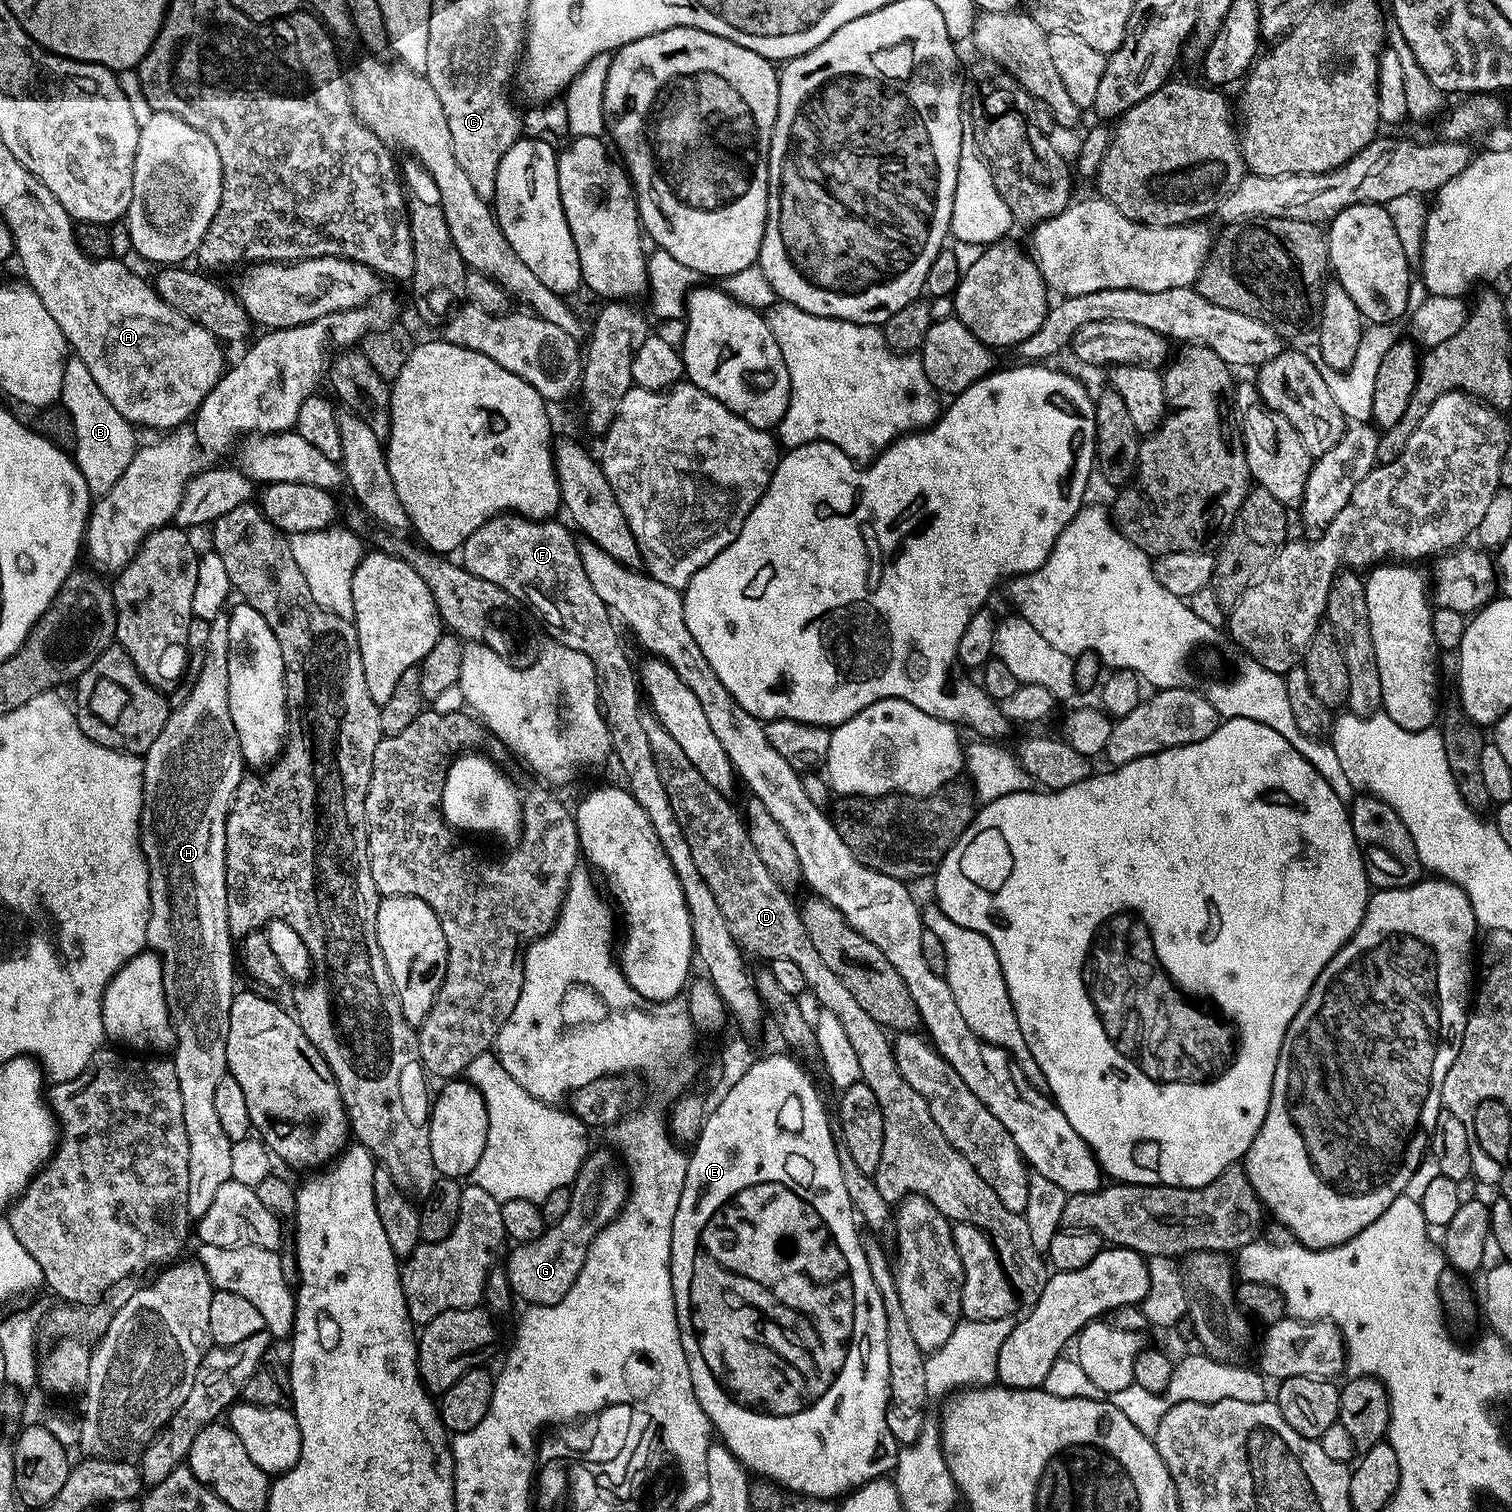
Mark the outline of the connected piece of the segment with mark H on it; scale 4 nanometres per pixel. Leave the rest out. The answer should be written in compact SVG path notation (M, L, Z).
M223 611L210 621L210 638L206 642L206 659L202 661L202 674L198 674L198 682L187 689L184 701L173 707L168 714L166 726L162 726L162 734L154 738L154 746L142 756L144 761L144 805L140 811L140 849L148 863L150 874L150 918L146 926L148 935L147 947L155 950L160 957L162 966L162 986L166 994L166 1006L172 1016L172 1025L176 1031L176 1047L174 1049L174 1063L178 1082L182 1090L182 1118L186 1118L186 1138L190 1142L190 1158L188 1169L190 1170L190 1194L188 1195L189 1217L198 1218L210 1210L210 1202L214 1202L214 1194L218 1194L218 1186L222 1186L227 1180L231 1180L230 1154L233 1141L226 1138L222 1125L218 1122L218 1114L214 1110L214 1090L218 1090L218 1082L228 1071L226 1062L226 1034L230 1022L230 1006L234 995L232 983L236 980L236 972L232 969L234 964L234 938L228 933L228 887L226 886L226 822L228 812L232 809L232 799L246 775L246 765L242 746L238 742L238 730L234 730L234 718L230 718L230 650L228 649L228 612Z

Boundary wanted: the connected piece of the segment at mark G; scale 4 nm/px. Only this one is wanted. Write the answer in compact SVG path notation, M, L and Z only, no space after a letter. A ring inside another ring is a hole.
M589 1151L571 1185L570 1210L562 1222L545 1227L544 1236L529 1244L513 1247L508 1256L508 1286L513 1297L521 1296L528 1306L547 1306L562 1302L574 1286L574 1278L586 1262L586 1254L597 1234L615 1220L628 1201L630 1176L612 1161L613 1153Z

